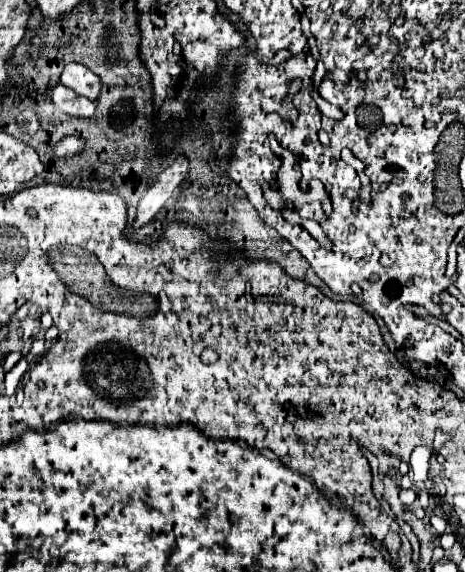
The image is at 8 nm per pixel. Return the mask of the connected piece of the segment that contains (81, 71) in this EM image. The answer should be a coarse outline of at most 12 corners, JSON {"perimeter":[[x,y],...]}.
{"perimeter":[[81,63],[65,65],[61,83],[91,101],[101,81]]}

